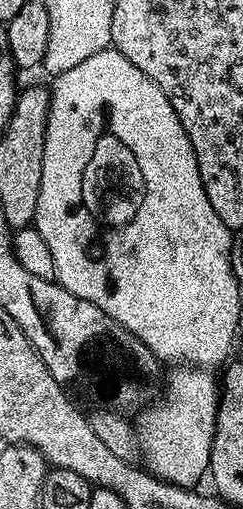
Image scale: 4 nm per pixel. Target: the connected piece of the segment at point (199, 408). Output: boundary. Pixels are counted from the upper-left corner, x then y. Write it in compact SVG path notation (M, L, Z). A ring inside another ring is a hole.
M186 365L176 366L174 369L171 369L171 372L166 372L165 375L165 386L161 391L161 400L152 402L150 405L142 408L138 412L139 415L139 423L137 419L137 436L139 438L139 454L141 456L142 462L147 462L146 466L149 468L149 471L152 475L155 476L156 479L164 479L166 483L172 483L177 487L189 487L194 488L196 485L199 485L199 482L204 482L205 476L208 474L210 468L210 450L213 449L213 441L214 441L214 431L215 431L215 422L218 417L218 405L220 398L220 384L217 382L216 376L215 379L210 370L201 368L201 367L188 367Z

